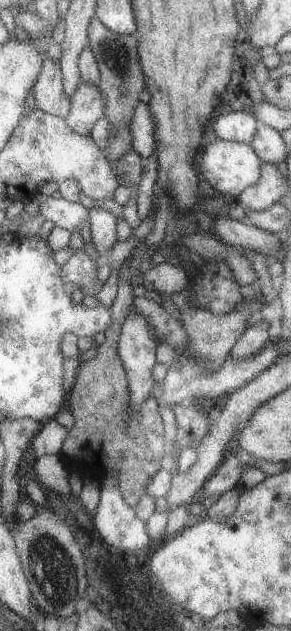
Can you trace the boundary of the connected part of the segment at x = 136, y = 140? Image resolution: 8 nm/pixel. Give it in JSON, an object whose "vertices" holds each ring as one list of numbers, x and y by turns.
{"vertices":[[145,98,137,102,131,122,129,122,129,138,131,138,131,152,139,154,141,160,147,160,153,154,153,122,145,104]]}

